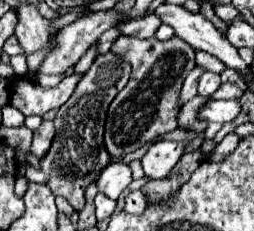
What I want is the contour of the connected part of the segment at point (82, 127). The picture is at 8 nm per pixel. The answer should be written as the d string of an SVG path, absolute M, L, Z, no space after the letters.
M113 52L101 54L85 72L73 96L57 112L57 118L55 118L57 136L51 144L49 154L41 160L41 170L51 178L47 184L51 192L55 196L65 196L75 210L81 210L85 206L85 198L83 198L85 188L109 164L111 156L107 154L103 144L105 114L113 98L129 82L129 76L131 76L131 66L123 58L119 58Z

